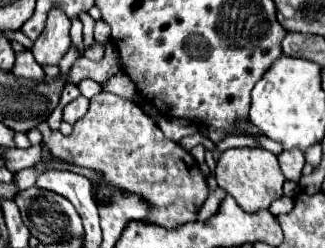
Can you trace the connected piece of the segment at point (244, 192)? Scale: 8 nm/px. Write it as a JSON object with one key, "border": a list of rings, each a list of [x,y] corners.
{"border":[[[244,147],[244,149],[228,149],[220,155],[216,165],[216,181],[218,185],[236,199],[236,203],[244,211],[260,211],[268,209],[272,201],[282,197],[284,175],[278,167],[278,159],[274,153],[264,147]]]}

